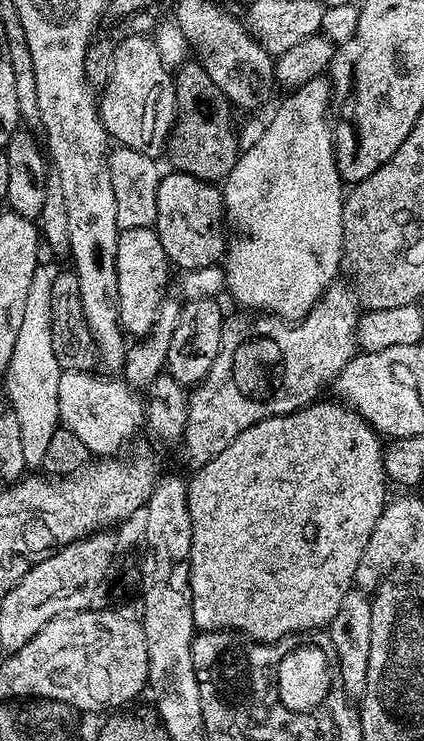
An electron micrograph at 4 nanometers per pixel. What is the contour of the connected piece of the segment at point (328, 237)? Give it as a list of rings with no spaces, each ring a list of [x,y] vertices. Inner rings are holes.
[[[327,75],[315,76],[306,86],[289,91],[288,96],[276,108],[272,121],[264,128],[264,133],[245,147],[236,157],[234,170],[230,170],[228,179],[223,181],[222,195],[224,198],[224,210],[227,219],[240,231],[240,236],[231,237],[226,251],[222,257],[225,285],[227,295],[230,294],[238,303],[241,309],[255,310],[260,314],[271,314],[279,316],[281,320],[295,322],[302,319],[311,308],[324,296],[324,291],[331,284],[337,283],[342,272],[342,261],[344,259],[344,231],[342,230],[342,210],[344,209],[344,198],[346,195],[345,181],[340,178],[340,171],[336,165],[336,145],[334,143],[334,124],[328,121],[328,103],[333,103],[334,93],[329,77]]]

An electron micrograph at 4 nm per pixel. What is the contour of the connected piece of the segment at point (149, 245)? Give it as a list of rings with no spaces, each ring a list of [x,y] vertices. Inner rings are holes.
[[[155,227],[121,232],[116,251],[118,270],[118,298],[120,299],[120,324],[132,338],[143,338],[151,332],[160,303],[166,298],[170,265],[162,242],[158,242]]]

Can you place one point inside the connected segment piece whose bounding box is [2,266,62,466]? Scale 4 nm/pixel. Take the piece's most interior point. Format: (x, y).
(31, 383)

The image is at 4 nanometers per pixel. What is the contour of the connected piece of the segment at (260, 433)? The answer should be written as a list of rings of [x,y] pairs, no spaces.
[[[323,400],[310,403],[305,408],[299,408],[296,412],[291,412],[285,416],[271,416],[262,422],[254,422],[254,426],[242,430],[242,434],[238,434],[238,438],[234,438],[234,442],[230,442],[230,446],[226,446],[226,450],[222,450],[222,454],[218,454],[218,458],[210,458],[210,462],[206,462],[206,466],[197,468],[191,473],[193,476],[190,476],[188,480],[188,509],[190,510],[190,522],[192,523],[192,545],[190,546],[190,558],[188,559],[188,585],[192,595],[192,617],[199,631],[222,632],[227,630],[249,640],[258,640],[262,644],[273,644],[284,636],[295,636],[297,632],[323,629],[332,621],[334,614],[338,614],[338,606],[342,606],[342,598],[346,598],[346,594],[353,591],[358,562],[362,559],[362,550],[366,550],[366,542],[370,542],[370,534],[374,534],[374,525],[378,523],[378,518],[382,514],[386,503],[386,495],[384,496],[384,484],[386,485],[384,449],[381,437],[356,413],[355,408],[349,408],[343,402],[331,404],[330,401]]]

